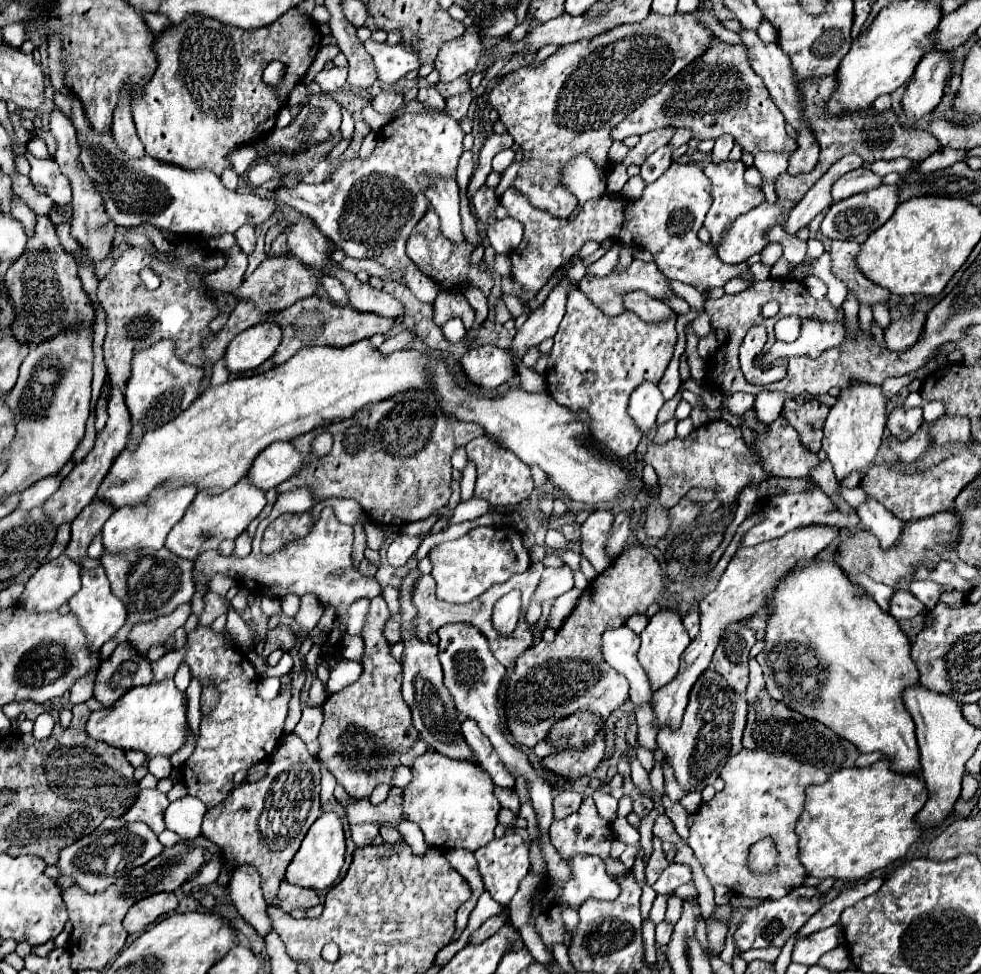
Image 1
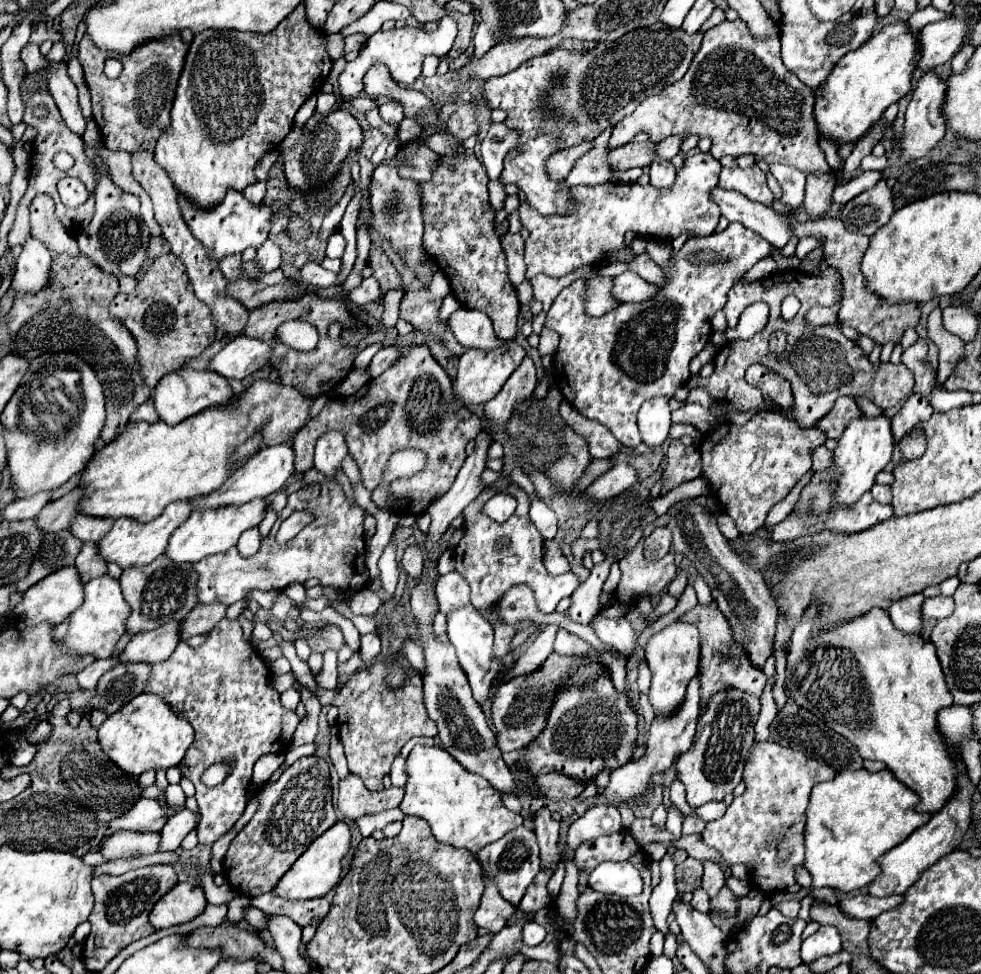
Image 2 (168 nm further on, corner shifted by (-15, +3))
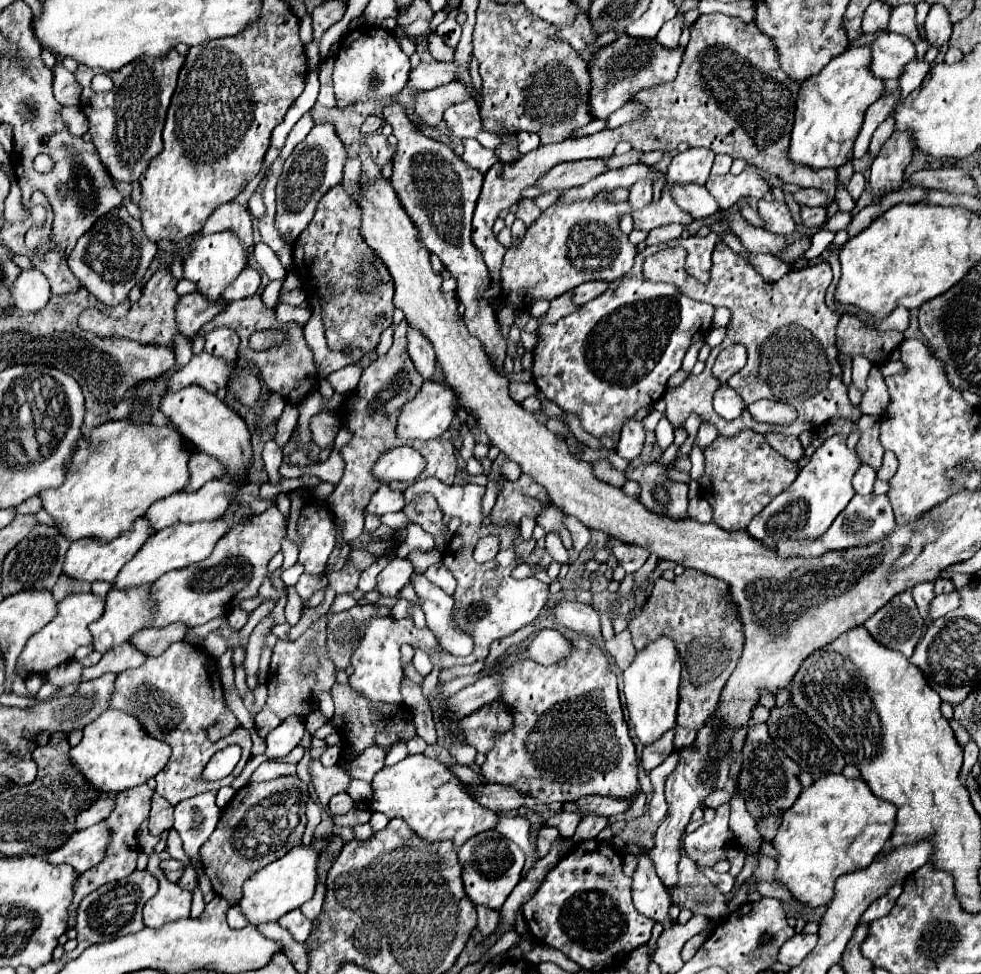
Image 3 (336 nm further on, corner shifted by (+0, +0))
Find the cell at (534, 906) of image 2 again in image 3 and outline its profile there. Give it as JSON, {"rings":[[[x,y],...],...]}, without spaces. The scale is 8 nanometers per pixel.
{"rings":[[[515,815],[515,817],[505,817],[501,819],[501,827],[497,827],[497,831],[501,831],[507,839],[511,839],[513,843],[517,843],[525,855],[527,855],[527,861],[525,861],[525,869],[523,869],[523,877],[527,877],[529,869],[537,863],[539,859],[539,853],[537,853],[537,843],[535,843],[535,835],[533,835],[533,829],[531,829],[531,823],[527,817],[521,817],[521,815]]]}

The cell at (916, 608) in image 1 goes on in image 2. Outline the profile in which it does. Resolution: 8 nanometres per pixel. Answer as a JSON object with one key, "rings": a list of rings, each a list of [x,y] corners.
{"rings":[[[934,596],[934,598],[926,598],[924,606],[922,606],[922,616],[924,620],[942,620],[946,616],[950,616],[954,612],[954,598],[946,598],[946,596]]]}

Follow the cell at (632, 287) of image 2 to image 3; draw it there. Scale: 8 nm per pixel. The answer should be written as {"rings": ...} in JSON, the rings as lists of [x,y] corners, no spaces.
{"rings":[[[589,281],[589,283],[581,283],[581,287],[577,287],[573,291],[573,297],[575,297],[575,303],[577,305],[585,305],[589,303],[591,299],[603,295],[609,287],[609,281]]]}

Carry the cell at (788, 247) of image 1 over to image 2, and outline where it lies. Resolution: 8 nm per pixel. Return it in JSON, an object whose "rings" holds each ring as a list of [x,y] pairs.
{"rings":[[[716,186],[712,190],[712,202],[720,206],[722,216],[728,218],[728,222],[744,224],[776,248],[786,246],[786,242],[794,236],[788,222],[772,206],[752,202],[740,192],[722,190]]]}

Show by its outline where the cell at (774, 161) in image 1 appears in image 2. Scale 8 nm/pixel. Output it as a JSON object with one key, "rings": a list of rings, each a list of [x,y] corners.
{"rings":[[[770,164],[772,174],[776,176],[778,184],[784,190],[784,196],[780,198],[782,204],[790,206],[792,210],[802,206],[804,200],[804,184],[806,184],[806,174],[800,172],[798,168],[784,166],[784,164]]]}

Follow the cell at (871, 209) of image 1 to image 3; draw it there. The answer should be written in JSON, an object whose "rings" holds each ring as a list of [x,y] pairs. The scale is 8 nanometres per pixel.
{"rings":[[[855,173],[855,175],[851,177],[851,181],[847,183],[847,191],[849,191],[849,195],[853,197],[853,201],[859,201],[861,193],[865,191],[865,177],[863,177],[861,173]]]}

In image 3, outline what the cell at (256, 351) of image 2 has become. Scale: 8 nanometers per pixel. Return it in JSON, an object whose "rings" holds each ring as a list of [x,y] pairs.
{"rings":[[[201,351],[199,355],[193,355],[193,359],[171,377],[169,389],[201,385],[209,393],[217,393],[217,389],[223,389],[227,385],[231,369],[233,367],[227,363],[227,359]]]}

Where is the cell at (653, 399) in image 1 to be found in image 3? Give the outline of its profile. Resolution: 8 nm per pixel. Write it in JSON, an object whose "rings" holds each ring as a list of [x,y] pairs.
{"rings":[[[639,419],[627,421],[623,425],[623,429],[621,429],[621,439],[619,439],[615,451],[623,459],[633,461],[635,457],[639,457],[643,445],[645,445],[645,427],[643,427],[643,421],[639,421]]]}

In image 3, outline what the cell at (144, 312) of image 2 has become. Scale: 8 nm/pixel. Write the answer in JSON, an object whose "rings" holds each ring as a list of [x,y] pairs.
{"rings":[[[159,269],[157,273],[151,275],[151,279],[141,287],[141,299],[131,303],[131,309],[125,317],[121,319],[113,319],[109,315],[105,315],[99,309],[85,309],[79,315],[79,327],[81,329],[89,329],[97,335],[109,335],[109,337],[125,337],[125,339],[133,339],[141,345],[173,345],[175,337],[179,335],[177,329],[177,321],[175,321],[175,305],[177,305],[177,291],[175,291],[177,279],[173,279],[173,275],[167,269]]]}

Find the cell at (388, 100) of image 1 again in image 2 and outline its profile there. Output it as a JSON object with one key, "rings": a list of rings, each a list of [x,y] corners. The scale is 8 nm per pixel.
{"rings":[[[390,100],[390,102],[386,102],[386,104],[380,106],[380,116],[382,116],[384,122],[388,122],[392,126],[398,126],[402,122],[402,118],[404,118],[404,112],[402,112],[400,104],[396,104],[394,100]]]}

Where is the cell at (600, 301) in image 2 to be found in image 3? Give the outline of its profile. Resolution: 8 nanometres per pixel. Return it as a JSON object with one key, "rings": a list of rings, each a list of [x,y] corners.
{"rings":[[[567,291],[567,293],[563,293],[551,301],[551,307],[545,313],[545,319],[549,323],[555,323],[555,321],[559,321],[559,319],[563,319],[575,311],[577,311],[577,305],[573,303],[573,291]]]}

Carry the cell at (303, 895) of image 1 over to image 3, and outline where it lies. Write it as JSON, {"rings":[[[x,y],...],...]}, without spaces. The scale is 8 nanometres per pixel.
{"rings":[[[293,909],[293,911],[285,913],[279,919],[279,925],[283,929],[287,929],[293,935],[293,939],[297,939],[299,943],[303,943],[311,931],[311,921],[301,913],[301,909]]]}

